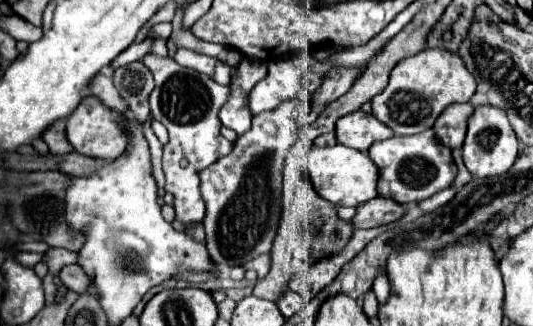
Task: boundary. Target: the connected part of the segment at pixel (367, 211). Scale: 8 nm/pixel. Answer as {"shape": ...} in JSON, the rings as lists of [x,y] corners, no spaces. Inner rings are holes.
{"shape":[[[375,198],[367,204],[357,206],[357,216],[351,220],[357,228],[375,228],[385,226],[391,222],[397,222],[401,216],[405,216],[405,206],[389,200],[389,198]]]}

